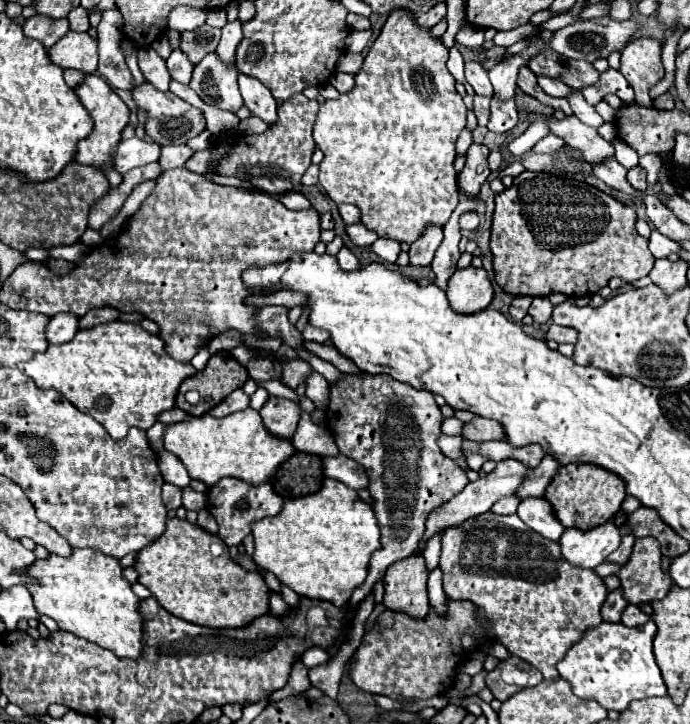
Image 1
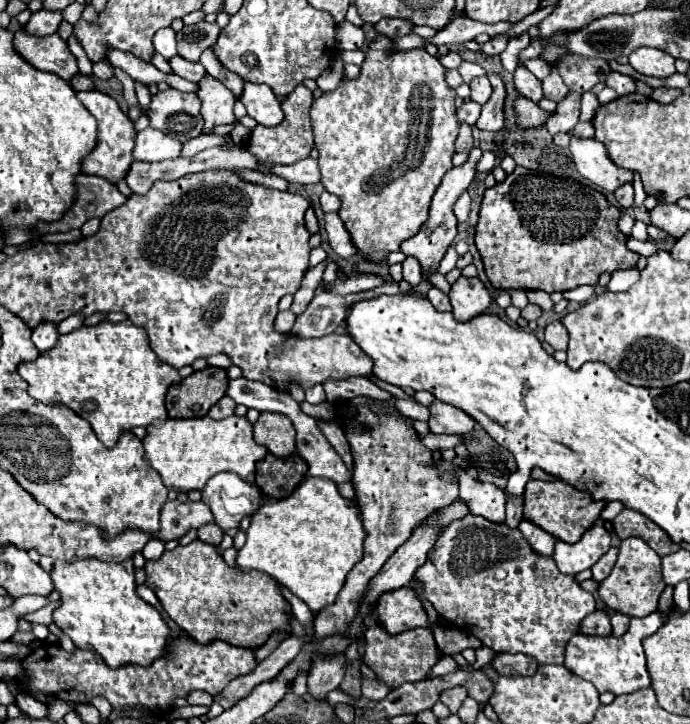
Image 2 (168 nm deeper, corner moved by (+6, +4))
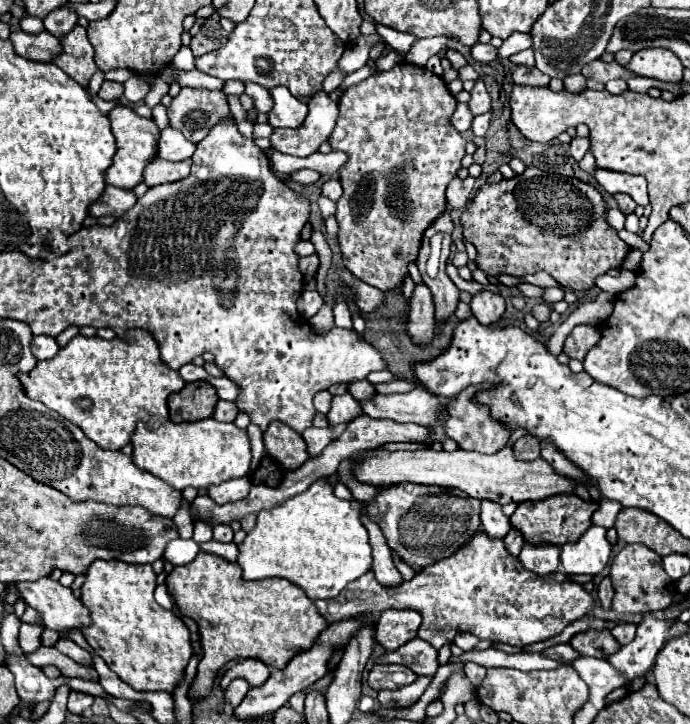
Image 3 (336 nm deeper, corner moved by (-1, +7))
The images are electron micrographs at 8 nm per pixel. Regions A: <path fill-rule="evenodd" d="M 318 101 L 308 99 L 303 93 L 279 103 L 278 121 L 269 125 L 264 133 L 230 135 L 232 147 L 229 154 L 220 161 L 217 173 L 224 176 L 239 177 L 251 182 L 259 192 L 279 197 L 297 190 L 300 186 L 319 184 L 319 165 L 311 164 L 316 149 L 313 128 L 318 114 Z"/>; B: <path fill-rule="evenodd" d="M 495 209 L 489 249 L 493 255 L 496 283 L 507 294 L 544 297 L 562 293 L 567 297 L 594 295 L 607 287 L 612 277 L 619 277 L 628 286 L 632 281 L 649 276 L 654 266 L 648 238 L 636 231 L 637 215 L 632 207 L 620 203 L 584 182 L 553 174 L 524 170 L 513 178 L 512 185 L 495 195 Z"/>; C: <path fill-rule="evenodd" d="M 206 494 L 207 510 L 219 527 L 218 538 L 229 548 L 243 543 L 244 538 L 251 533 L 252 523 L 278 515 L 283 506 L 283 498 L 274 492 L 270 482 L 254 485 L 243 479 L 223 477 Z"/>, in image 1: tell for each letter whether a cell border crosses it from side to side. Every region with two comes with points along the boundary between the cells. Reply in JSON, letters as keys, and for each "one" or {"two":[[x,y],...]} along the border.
{"A":{"two":[[310,163],[299,179],[301,185]]},"B":"one","C":"one"}

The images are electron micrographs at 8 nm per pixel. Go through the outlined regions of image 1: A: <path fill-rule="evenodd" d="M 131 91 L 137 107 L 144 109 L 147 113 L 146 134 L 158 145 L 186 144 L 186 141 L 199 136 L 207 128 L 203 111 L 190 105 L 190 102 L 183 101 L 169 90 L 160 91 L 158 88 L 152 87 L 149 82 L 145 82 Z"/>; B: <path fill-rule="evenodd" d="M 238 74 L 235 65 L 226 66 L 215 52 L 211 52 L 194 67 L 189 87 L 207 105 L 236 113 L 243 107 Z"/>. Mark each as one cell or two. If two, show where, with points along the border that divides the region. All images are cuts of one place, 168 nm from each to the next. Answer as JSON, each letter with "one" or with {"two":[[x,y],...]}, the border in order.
{"A":"one","B":"one"}

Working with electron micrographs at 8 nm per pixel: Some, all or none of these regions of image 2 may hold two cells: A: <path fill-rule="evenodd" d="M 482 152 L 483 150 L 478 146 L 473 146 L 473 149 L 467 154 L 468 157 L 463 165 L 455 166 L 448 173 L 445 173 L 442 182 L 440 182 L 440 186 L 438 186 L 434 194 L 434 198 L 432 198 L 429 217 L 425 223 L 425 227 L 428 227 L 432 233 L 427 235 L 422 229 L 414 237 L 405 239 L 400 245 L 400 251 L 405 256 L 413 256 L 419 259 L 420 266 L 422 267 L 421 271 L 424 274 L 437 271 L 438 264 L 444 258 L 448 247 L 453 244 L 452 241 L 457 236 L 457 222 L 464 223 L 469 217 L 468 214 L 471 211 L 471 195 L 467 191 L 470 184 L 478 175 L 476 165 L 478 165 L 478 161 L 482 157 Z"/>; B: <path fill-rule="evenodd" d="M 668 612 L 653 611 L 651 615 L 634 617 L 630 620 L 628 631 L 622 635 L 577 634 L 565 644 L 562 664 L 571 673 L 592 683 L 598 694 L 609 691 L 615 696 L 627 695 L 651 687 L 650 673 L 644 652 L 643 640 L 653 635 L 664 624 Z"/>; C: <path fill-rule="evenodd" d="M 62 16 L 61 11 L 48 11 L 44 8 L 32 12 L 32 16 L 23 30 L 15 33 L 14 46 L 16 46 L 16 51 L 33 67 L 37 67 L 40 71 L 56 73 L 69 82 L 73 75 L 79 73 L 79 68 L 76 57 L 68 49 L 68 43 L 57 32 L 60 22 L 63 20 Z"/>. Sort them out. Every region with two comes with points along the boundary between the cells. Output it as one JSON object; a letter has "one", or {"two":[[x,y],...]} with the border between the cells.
{"A":{"two":[[466,192],[452,207],[452,213],[457,221]]},"B":"one","C":{"two":[[23,31],[37,36],[56,32]]}}

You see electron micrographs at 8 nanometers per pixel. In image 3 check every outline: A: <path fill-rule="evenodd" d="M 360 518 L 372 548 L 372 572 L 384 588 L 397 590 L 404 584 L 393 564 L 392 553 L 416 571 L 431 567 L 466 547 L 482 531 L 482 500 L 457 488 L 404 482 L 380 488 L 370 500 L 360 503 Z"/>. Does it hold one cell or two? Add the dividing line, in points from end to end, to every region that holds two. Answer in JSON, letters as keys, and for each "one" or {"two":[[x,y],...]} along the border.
{"A":{"two":[[361,512],[378,527],[385,545],[391,553]]}}

